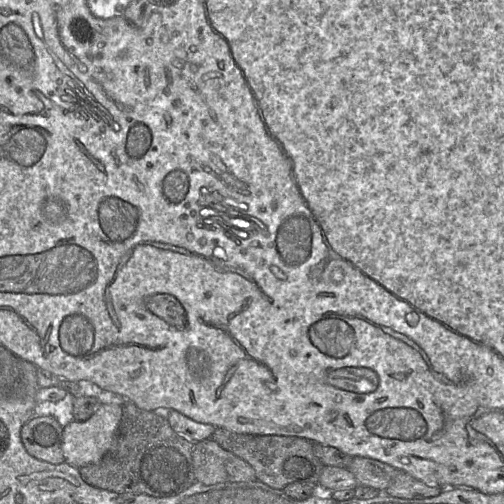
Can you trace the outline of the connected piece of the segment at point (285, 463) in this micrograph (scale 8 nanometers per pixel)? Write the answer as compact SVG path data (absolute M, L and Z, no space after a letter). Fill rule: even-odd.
M216 428L212 439L222 448L246 461L255 470L257 479L272 489L284 491L292 483L318 486L324 467L313 451L313 443L295 436L240 434Z

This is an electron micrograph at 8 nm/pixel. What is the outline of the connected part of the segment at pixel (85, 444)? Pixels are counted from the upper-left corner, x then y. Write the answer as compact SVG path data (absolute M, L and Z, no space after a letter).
M103 403L86 421L72 421L63 428L62 451L65 462L76 468L99 463L116 443L122 418L122 406Z

